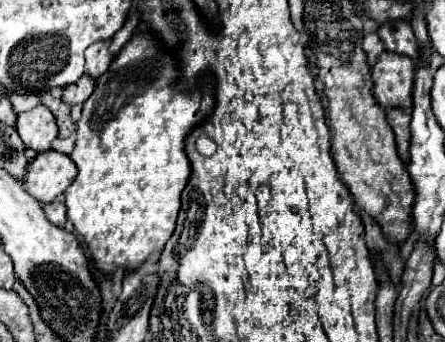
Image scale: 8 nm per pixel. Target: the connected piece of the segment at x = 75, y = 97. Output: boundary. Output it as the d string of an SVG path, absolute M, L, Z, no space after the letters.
M84 75L78 83L72 83L72 85L64 87L62 101L66 101L72 107L76 103L84 103L90 97L92 91L94 91L94 79L90 79L88 75Z

